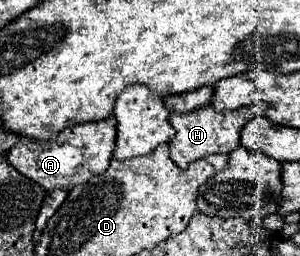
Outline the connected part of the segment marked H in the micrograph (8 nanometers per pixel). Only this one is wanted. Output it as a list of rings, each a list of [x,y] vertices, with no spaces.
[[[265,102],[261,104],[251,104],[251,106],[243,106],[237,110],[225,110],[225,112],[215,112],[211,106],[203,106],[195,112],[189,114],[171,114],[169,116],[169,124],[177,130],[175,138],[169,142],[169,150],[171,150],[171,158],[173,162],[181,168],[187,170],[187,166],[203,156],[209,154],[227,154],[233,148],[239,146],[239,132],[241,128],[255,116],[261,116],[265,112]]]

